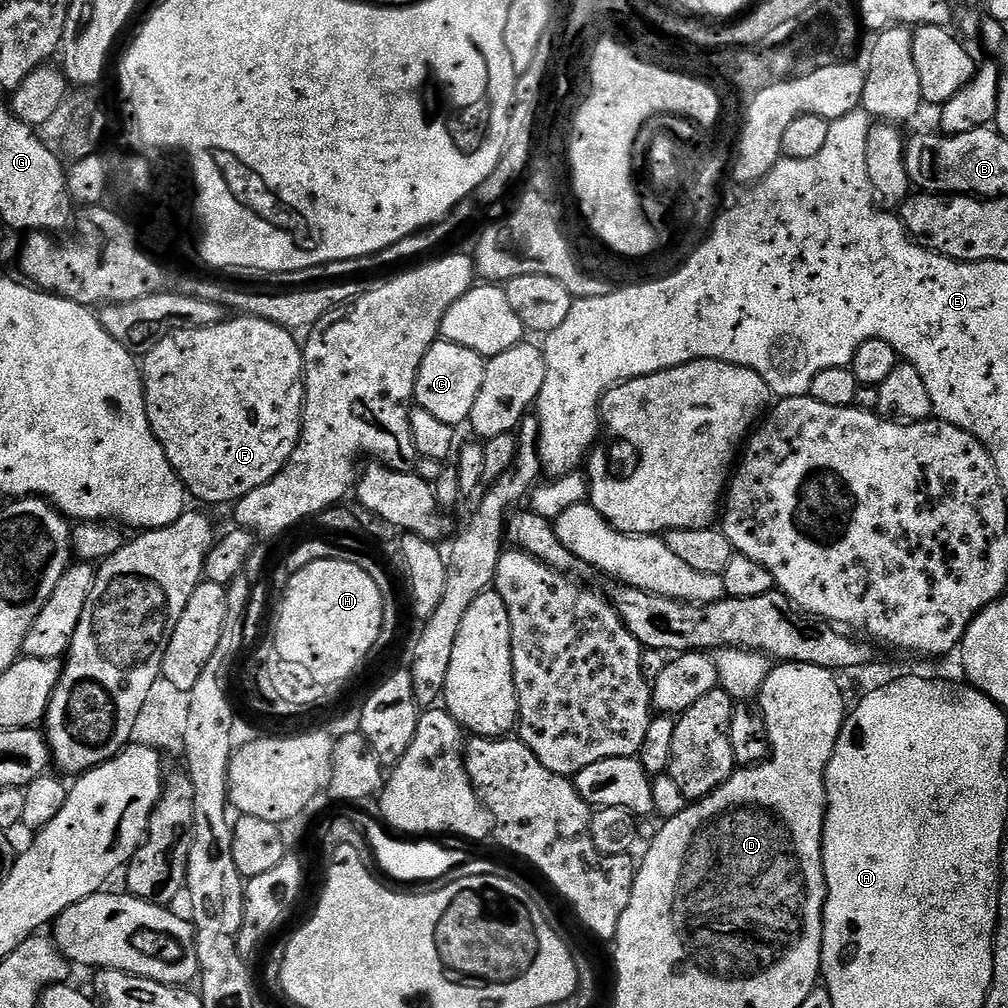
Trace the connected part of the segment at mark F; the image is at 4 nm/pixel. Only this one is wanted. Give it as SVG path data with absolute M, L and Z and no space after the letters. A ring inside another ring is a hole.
M237 315L226 318L220 324L206 326L202 330L178 330L172 332L158 346L147 352L142 360L142 379L144 381L144 397L146 398L146 414L152 427L152 433L158 438L162 450L166 450L166 458L170 466L184 483L185 489L192 492L200 500L208 504L228 504L241 500L250 490L258 490L274 474L284 469L284 464L300 441L300 421L304 419L304 353L301 341L295 340L289 329L278 326L274 322L264 320L261 316Z

